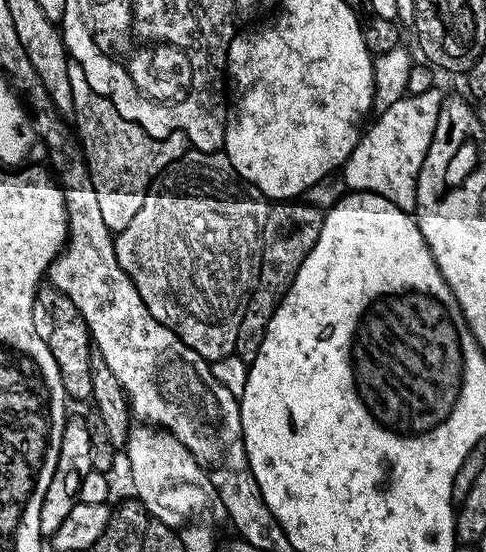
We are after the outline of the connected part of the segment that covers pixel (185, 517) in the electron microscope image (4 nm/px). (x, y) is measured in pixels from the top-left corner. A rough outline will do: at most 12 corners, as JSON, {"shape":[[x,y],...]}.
{"shape":[[154,425],[132,426],[134,498],[179,529],[213,499],[193,453]]}

